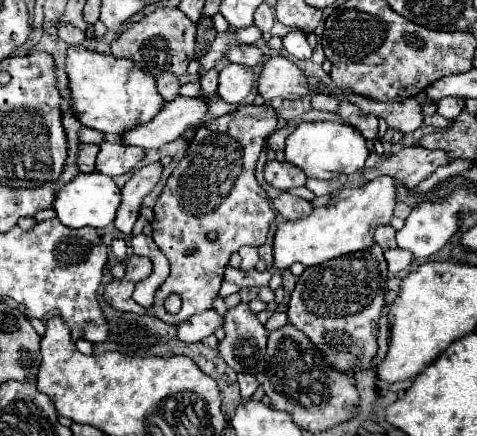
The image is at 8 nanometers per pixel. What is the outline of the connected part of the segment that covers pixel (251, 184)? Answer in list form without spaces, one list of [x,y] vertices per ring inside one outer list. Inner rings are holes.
[[[240,105],[236,111],[218,117],[214,127],[216,129],[202,125],[196,131],[186,155],[168,177],[162,195],[154,205],[152,237],[170,263],[170,275],[158,287],[154,307],[144,309],[132,299],[134,285],[152,273],[152,261],[148,257],[130,255],[126,275],[122,279],[112,279],[104,289],[104,301],[114,309],[136,315],[152,315],[164,323],[178,325],[190,315],[212,307],[232,253],[244,245],[264,245],[276,215],[264,189],[254,177],[254,169],[266,137],[276,127],[276,111],[270,105]],[[208,231],[216,231],[218,241],[210,241],[206,237]],[[172,293],[182,299],[182,309],[176,315],[164,309],[164,299]]]

